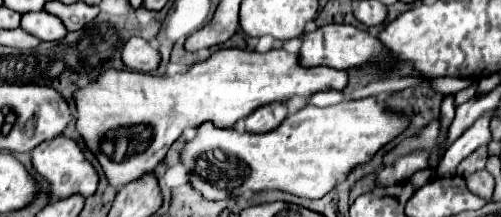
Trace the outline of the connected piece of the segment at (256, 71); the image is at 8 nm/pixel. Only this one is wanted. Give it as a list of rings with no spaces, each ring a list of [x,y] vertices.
[[[218,49],[208,59],[176,75],[106,69],[86,87],[78,87],[72,99],[76,105],[76,131],[102,165],[108,185],[118,191],[122,185],[138,181],[142,173],[152,173],[186,127],[198,127],[204,121],[212,121],[216,127],[234,127],[238,119],[246,119],[260,105],[290,101],[296,95],[312,97],[322,89],[342,91],[346,83],[346,71],[302,67],[298,55],[284,49],[266,53]]]

